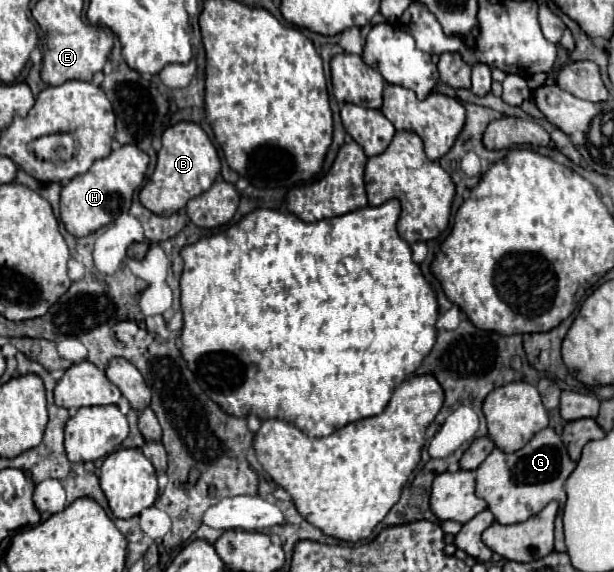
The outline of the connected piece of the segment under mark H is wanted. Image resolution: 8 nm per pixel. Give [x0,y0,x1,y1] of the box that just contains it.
[60,144,150,236]

